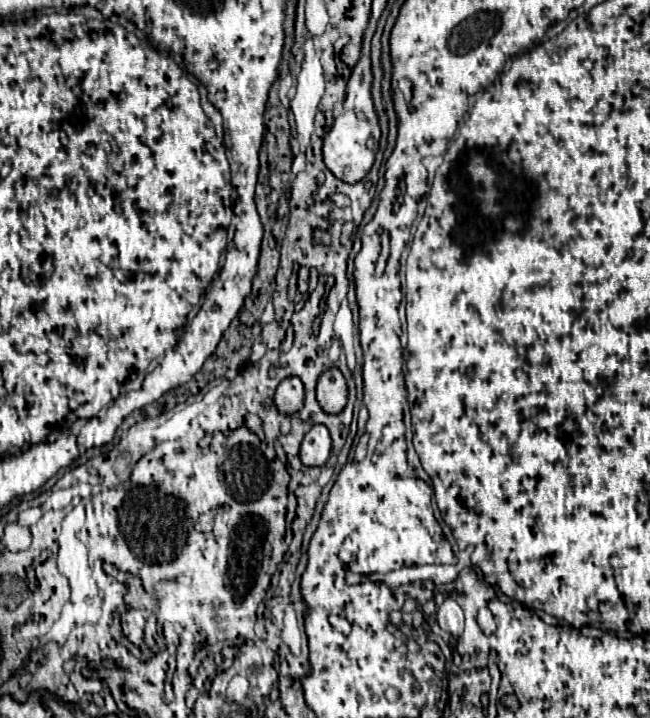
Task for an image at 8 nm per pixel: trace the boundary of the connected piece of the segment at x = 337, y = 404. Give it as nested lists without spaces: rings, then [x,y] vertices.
[[[339,368],[325,370],[317,380],[317,402],[329,414],[337,414],[347,404],[347,384]]]

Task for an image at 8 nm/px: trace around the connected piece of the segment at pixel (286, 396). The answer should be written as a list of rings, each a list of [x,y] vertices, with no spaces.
[[[295,376],[281,380],[275,392],[275,406],[281,414],[295,414],[303,406],[303,382]]]

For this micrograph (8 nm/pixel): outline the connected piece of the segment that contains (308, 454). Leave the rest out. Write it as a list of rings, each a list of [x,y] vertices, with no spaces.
[[[315,424],[301,442],[301,460],[305,466],[323,466],[331,454],[331,436],[327,426]]]

